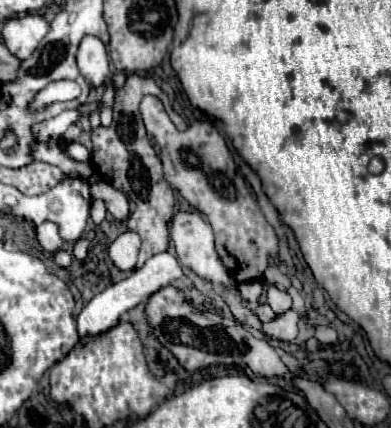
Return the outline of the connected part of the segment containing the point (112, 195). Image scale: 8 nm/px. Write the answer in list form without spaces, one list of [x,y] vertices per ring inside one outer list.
[[[106,181],[90,185],[90,189],[92,189],[92,197],[104,199],[108,213],[116,221],[126,221],[128,219],[128,215],[130,215],[130,203],[128,203],[128,199],[126,199],[126,195],[122,191],[118,191],[112,185],[106,185]]]

